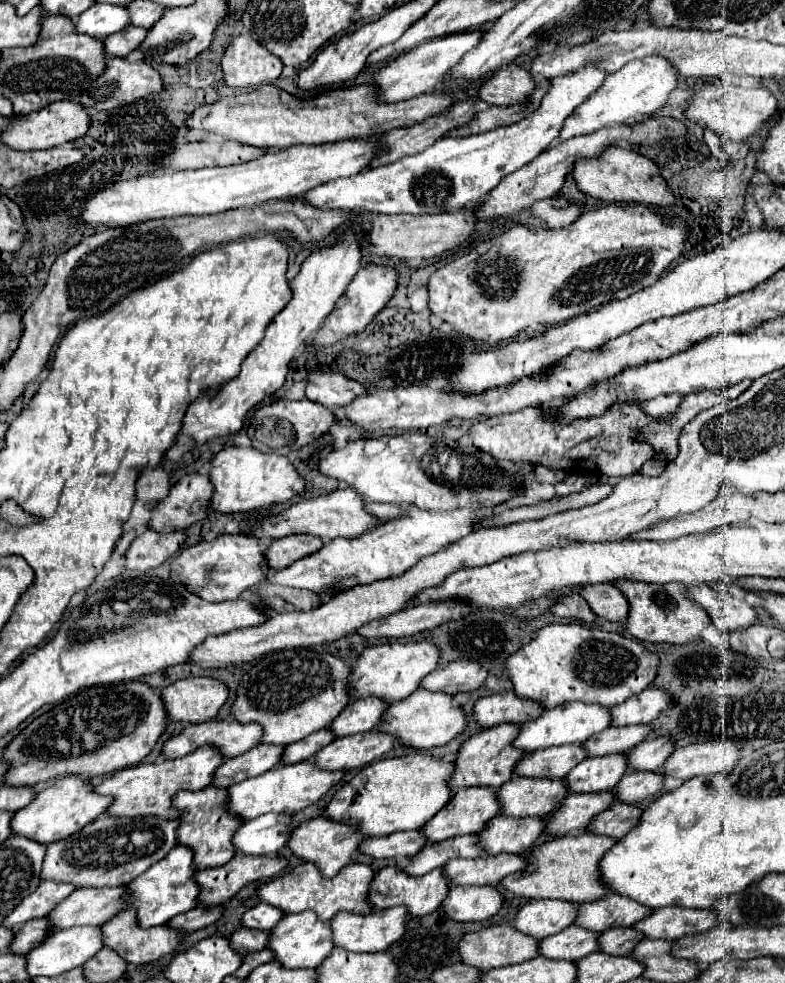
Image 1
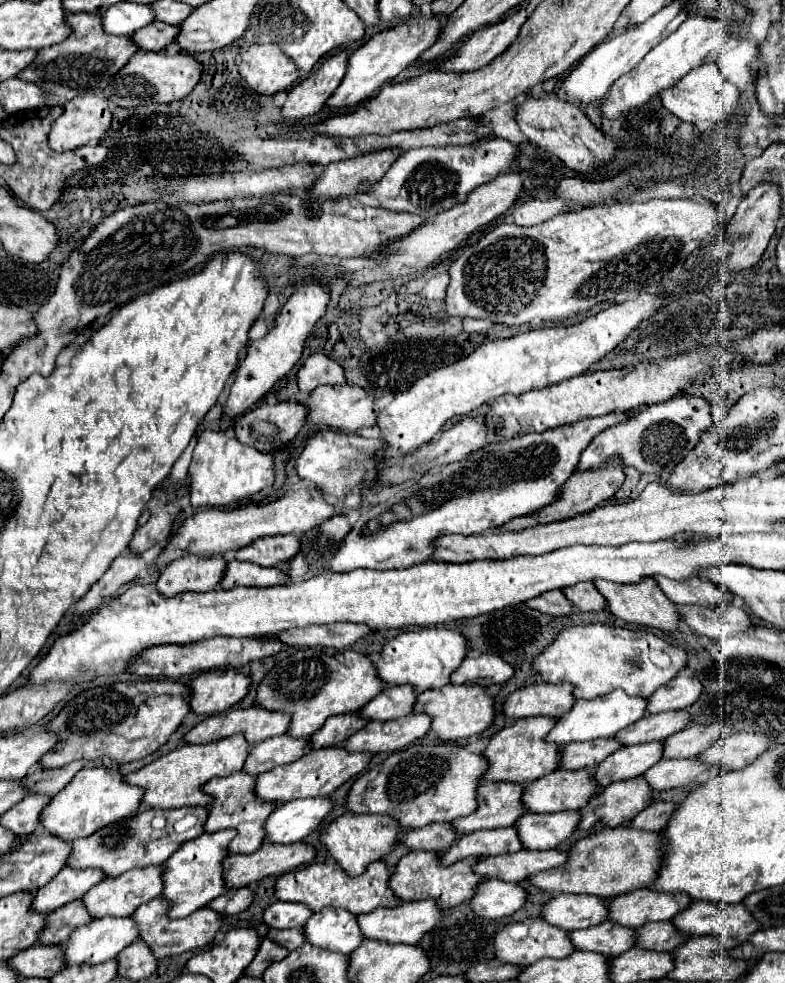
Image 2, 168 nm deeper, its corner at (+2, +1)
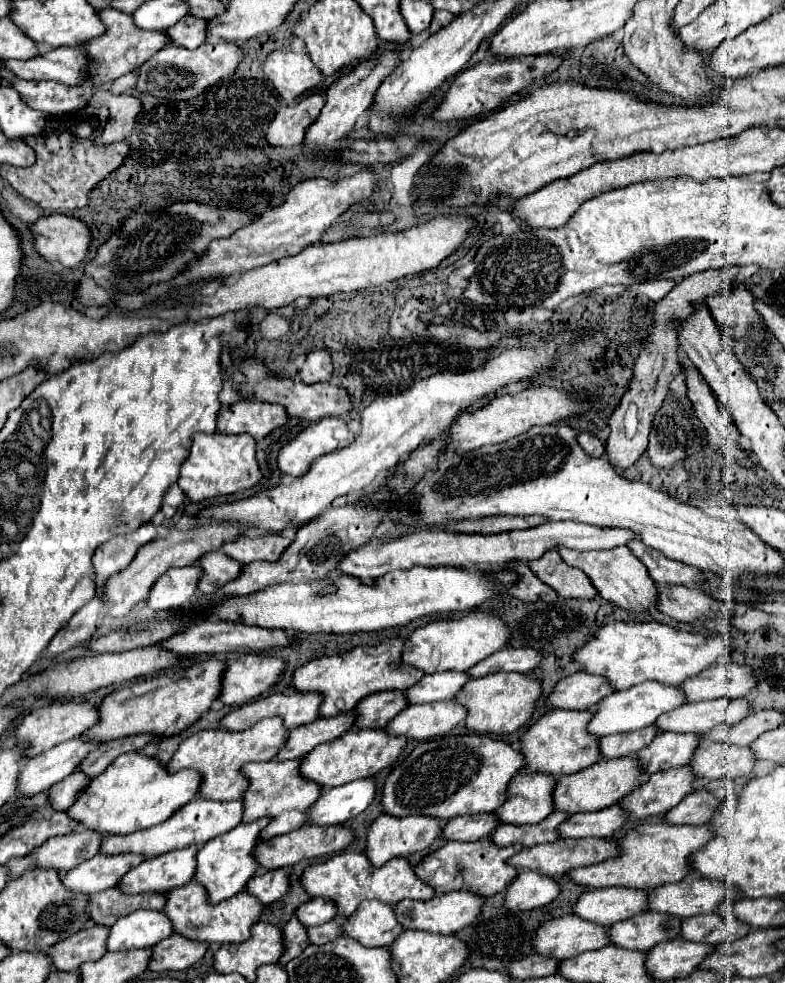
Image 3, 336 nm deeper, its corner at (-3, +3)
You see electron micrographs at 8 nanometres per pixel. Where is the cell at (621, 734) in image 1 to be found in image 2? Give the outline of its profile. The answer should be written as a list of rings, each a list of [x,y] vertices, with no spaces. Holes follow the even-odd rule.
[[[666,711],[658,715],[648,715],[636,721],[636,725],[628,725],[616,733],[616,741],[622,745],[638,745],[648,741],[664,741],[666,737],[682,731],[690,723],[690,715],[686,711]]]

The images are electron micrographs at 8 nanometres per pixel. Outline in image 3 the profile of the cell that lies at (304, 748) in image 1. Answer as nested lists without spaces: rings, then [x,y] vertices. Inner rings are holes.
[[[379,691],[357,705],[355,727],[385,727],[395,715],[399,715],[409,703],[405,703],[405,691]]]

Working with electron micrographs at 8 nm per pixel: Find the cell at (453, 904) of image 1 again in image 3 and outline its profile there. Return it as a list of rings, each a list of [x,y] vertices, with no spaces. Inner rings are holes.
[[[521,871],[513,885],[507,887],[505,905],[509,909],[535,909],[545,907],[561,893],[559,881],[541,875],[539,871]]]

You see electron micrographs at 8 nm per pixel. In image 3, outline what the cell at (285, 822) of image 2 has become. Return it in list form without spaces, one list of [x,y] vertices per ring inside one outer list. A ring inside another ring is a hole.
[[[373,777],[357,779],[341,787],[323,791],[319,801],[309,809],[309,823],[337,825],[357,817],[365,811],[377,795],[377,783]]]

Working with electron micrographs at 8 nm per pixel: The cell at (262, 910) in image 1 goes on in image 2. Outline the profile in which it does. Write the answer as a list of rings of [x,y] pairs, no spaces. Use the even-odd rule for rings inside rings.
[[[276,901],[276,903],[272,903],[270,907],[264,909],[262,919],[268,927],[290,929],[290,927],[302,927],[310,915],[312,915],[312,911],[302,903]]]

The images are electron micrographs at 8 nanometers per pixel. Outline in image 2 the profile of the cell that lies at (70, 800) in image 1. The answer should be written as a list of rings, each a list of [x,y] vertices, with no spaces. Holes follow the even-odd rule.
[[[86,767],[72,781],[56,793],[50,803],[40,813],[40,825],[62,841],[74,841],[80,837],[92,835],[96,829],[102,829],[114,821],[132,817],[138,811],[142,799],[142,789],[126,785],[118,771],[106,767]]]

